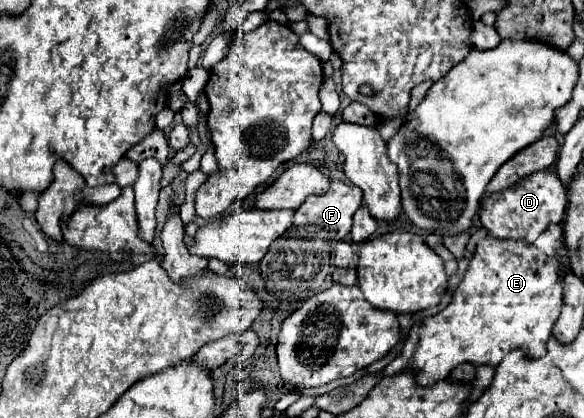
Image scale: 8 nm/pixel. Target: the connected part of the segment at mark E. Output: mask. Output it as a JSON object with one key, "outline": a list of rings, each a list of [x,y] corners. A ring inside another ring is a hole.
{"outline":[[[550,225],[534,243],[482,239],[448,307],[422,323],[424,331],[408,365],[418,369],[418,383],[432,385],[446,379],[464,361],[496,367],[502,353],[516,347],[524,347],[530,357],[542,357],[564,305],[562,287],[568,271],[568,247],[560,225]]]}

